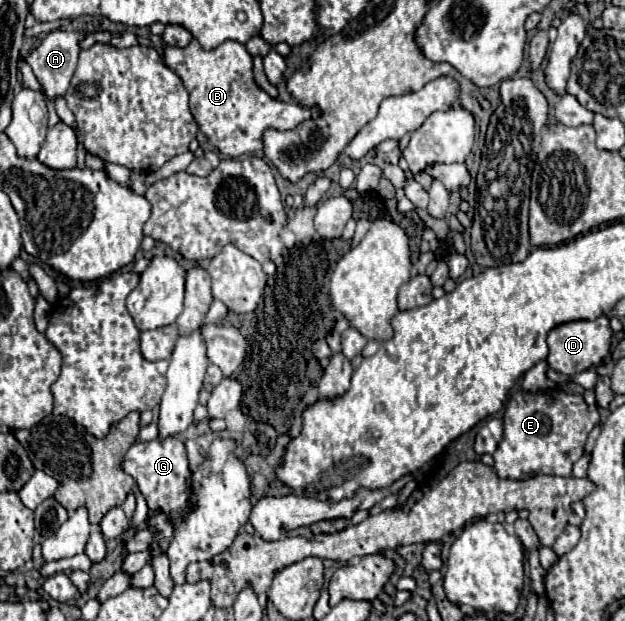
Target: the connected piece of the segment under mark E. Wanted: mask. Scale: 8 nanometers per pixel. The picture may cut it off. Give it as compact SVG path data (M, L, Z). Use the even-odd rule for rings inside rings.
M560 389L554 391L516 391L508 405L506 405L506 415L504 415L504 439L500 441L498 449L494 451L494 469L498 477L506 479L524 479L530 475L558 475L558 477L568 477L572 465L584 455L584 443L588 433L592 431L594 425L600 423L600 413L594 407L588 407L584 397L580 393L566 393Z

